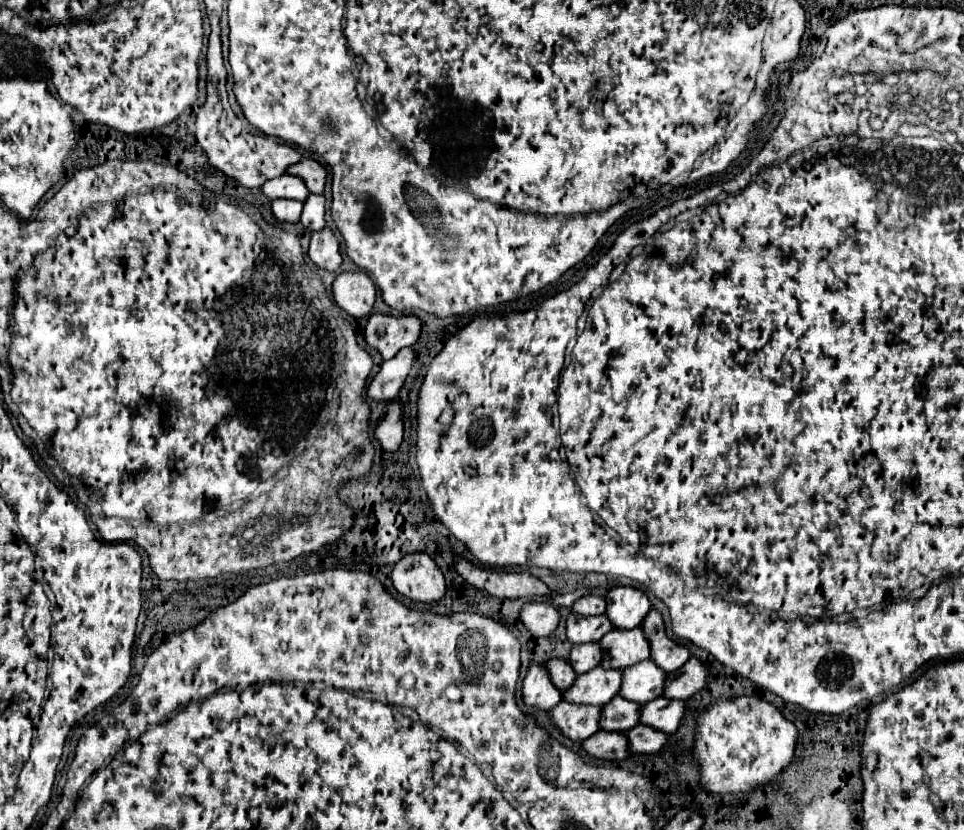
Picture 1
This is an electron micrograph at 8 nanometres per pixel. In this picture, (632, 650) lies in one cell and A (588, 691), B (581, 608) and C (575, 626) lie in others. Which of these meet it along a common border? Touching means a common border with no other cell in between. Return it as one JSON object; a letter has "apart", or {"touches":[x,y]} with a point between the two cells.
{"A":{"touches":[609,669]},"B":"apart","C":{"touches":[605,634]}}

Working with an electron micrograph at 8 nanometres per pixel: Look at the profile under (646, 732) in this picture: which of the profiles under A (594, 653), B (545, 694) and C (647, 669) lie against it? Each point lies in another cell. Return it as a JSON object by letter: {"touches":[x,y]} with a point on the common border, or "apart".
{"A":"apart","B":"apart","C":"apart"}

